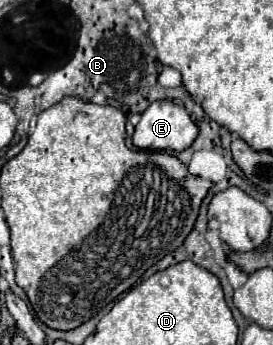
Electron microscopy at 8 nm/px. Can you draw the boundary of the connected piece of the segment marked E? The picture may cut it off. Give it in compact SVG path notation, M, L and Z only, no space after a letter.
M170 100L152 102L132 136L132 144L140 150L182 152L192 146L198 136L198 126L190 120L184 106Z

